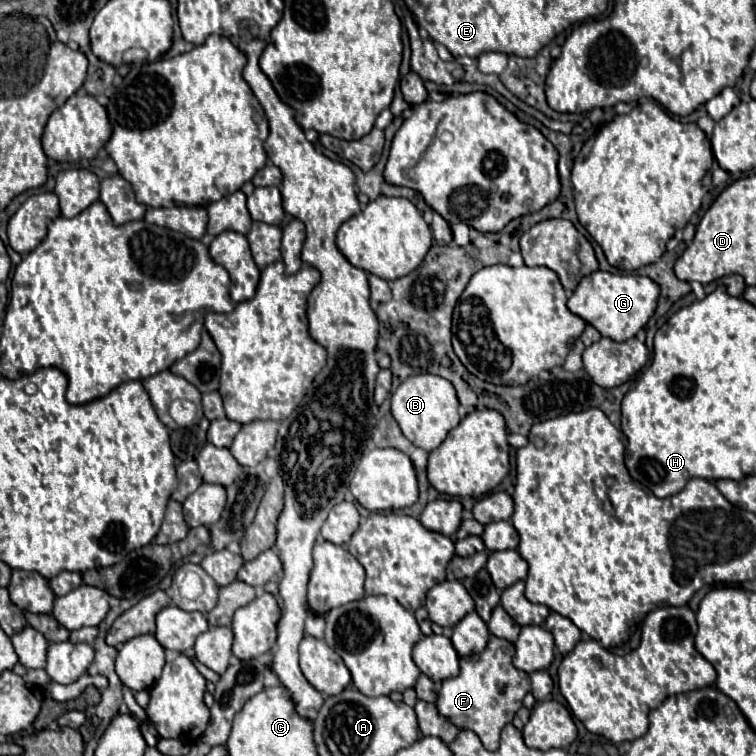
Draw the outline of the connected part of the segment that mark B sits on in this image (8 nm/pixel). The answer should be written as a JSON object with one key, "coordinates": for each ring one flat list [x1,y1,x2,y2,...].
{"coordinates":[[435,374,409,376,391,396,391,414,399,422,399,428,415,446,427,452,437,448,445,440,449,430,453,430,459,424,457,408,459,402,453,384]]}

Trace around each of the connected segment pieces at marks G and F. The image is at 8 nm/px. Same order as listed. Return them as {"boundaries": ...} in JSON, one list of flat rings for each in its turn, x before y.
{"boundaries":[[[593,272,585,276,577,290,567,300,567,308,581,316,587,324,595,326,601,336,611,338,615,342,623,342,633,338,653,316,657,308,659,298,659,286,647,278,647,276,623,276,623,274,611,274,611,272]],[[491,636,487,648,481,654,463,656,461,672,455,678,443,680,437,710,441,716,449,718,459,728,473,730,485,748,499,748,499,734,505,724,509,724,515,712,523,706,523,698,529,692,529,674,521,672,513,666,515,646,509,640]]]}

